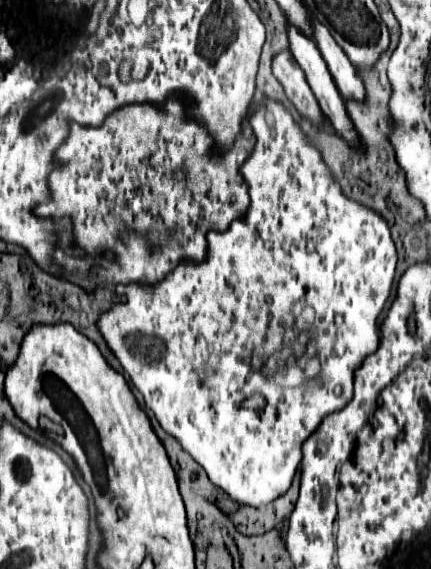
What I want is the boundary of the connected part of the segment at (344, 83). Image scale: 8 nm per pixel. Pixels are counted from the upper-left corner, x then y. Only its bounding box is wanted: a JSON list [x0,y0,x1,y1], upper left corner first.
[312,19,364,99]

